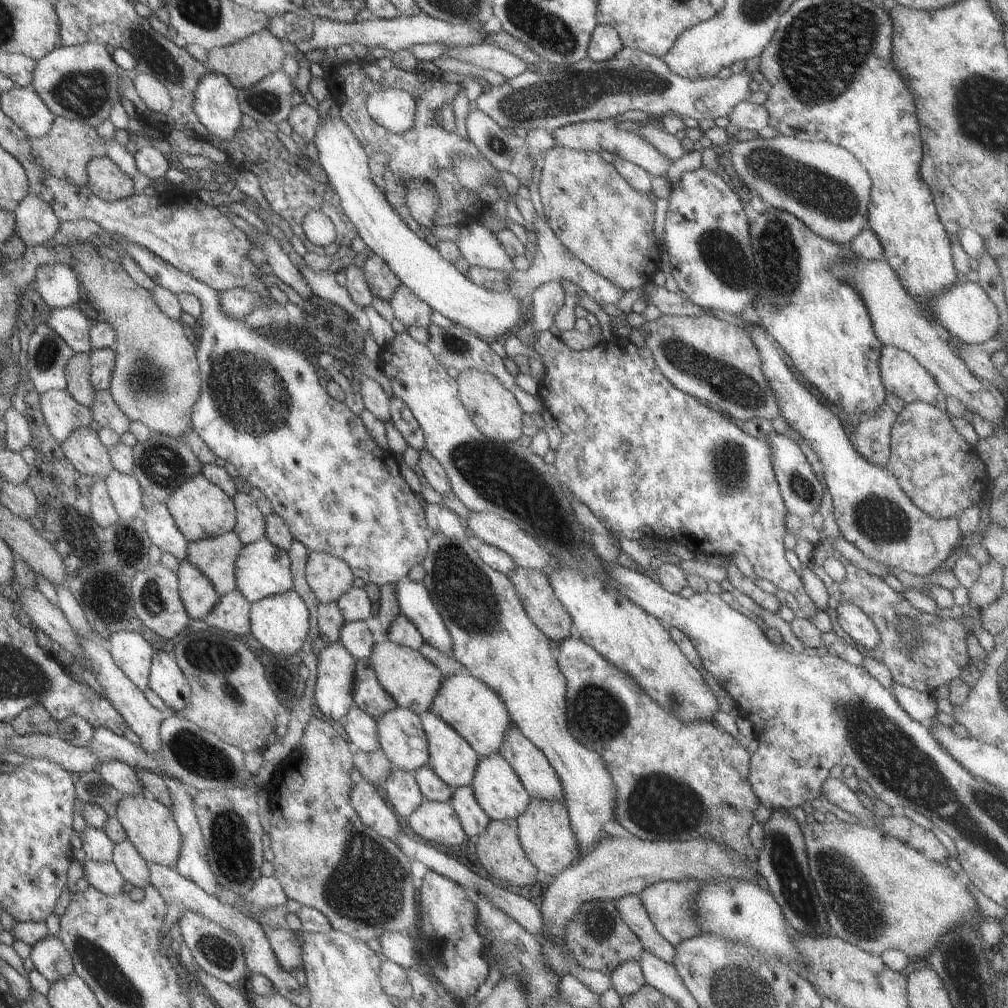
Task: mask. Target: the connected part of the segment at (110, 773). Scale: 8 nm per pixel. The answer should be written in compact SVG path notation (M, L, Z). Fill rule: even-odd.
M118 760L102 762L94 770L100 774L100 778L104 782L108 782L112 788L116 788L121 794L134 796L134 794L140 794L144 791L138 774L126 762L119 762Z

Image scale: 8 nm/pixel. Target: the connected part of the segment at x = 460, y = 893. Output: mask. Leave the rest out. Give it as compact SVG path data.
M429 871L422 880L417 892L418 924L412 935L415 939L416 954L421 963L419 967L426 974L438 978L447 992L454 994L458 1004L474 996L478 988L487 980L489 974L488 960L464 960L456 954L456 942L462 939L462 928L476 928L478 922L476 904L468 898L464 888L456 882Z

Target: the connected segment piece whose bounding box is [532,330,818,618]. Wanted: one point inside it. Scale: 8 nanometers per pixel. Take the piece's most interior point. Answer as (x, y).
(646, 459)

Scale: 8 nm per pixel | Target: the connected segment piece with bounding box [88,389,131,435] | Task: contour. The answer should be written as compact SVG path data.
M106 389L96 391L94 400L88 408L92 412L93 420L98 422L101 427L110 428L120 435L129 431L131 421L118 408L110 392Z

